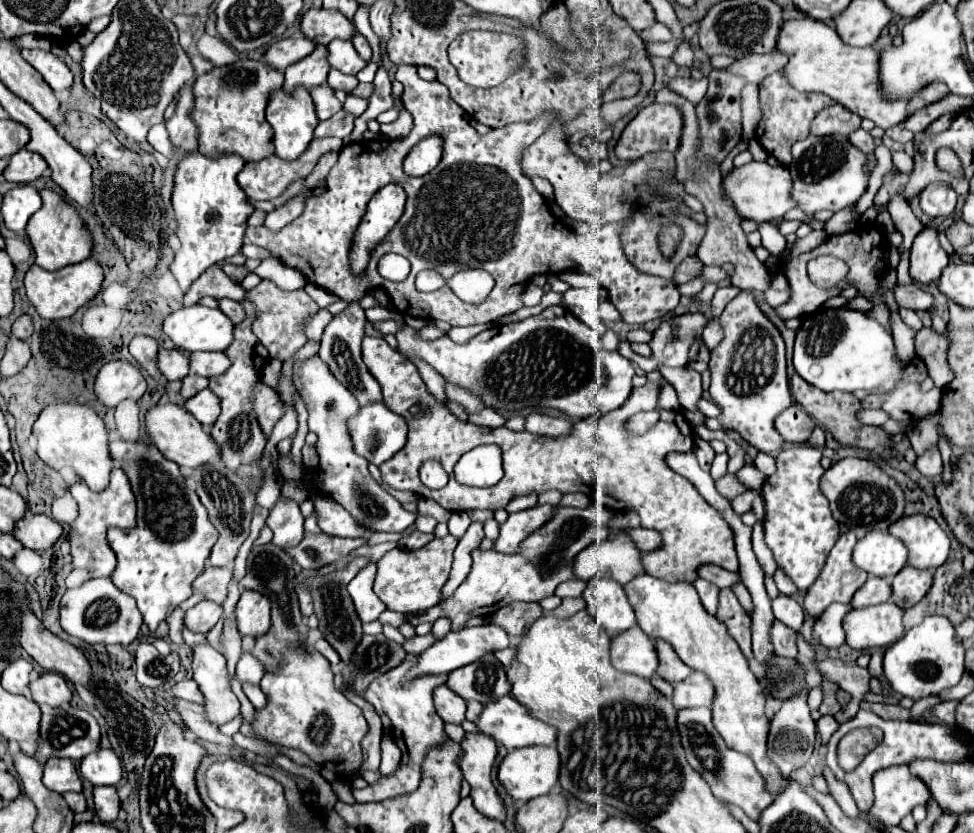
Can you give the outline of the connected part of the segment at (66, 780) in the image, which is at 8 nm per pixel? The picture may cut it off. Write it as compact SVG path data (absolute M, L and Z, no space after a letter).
M50 758L44 766L44 786L58 794L64 792L82 792L82 780L76 772L72 760L66 758Z

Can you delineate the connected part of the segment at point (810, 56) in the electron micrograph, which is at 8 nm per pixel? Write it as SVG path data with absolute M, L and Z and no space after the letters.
M800 18L800 20L784 22L784 30L780 32L780 42L776 48L790 54L790 62L784 68L784 74L788 76L792 86L796 86L796 90L800 90L800 92L822 92L840 104L844 102L844 106L850 104L850 108L854 112L858 112L862 118L873 121L876 126L885 131L908 118L908 100L906 98L890 100L884 96L884 90L880 84L880 52L876 48L872 48L872 46L854 48L850 44L844 44L840 34L832 26L828 26L820 20L814 20L814 18Z

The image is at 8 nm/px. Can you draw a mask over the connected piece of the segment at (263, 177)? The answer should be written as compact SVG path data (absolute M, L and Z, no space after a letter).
M322 138L322 140L312 140L310 146L306 148L306 152L296 162L284 162L276 156L268 156L258 162L248 162L248 164L244 164L242 172L238 174L238 184L250 200L274 200L278 196L282 196L292 182L308 178L312 174L314 166L318 164L320 156L324 156L326 152L332 152L332 150L340 150L342 146L344 146L344 142L340 138Z

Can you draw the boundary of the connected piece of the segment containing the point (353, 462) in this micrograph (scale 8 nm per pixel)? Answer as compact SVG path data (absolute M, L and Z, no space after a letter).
M312 356L294 366L294 386L306 402L308 426L318 434L315 449L318 454L316 476L320 480L318 492L330 496L340 506L344 506L350 516L364 528L372 532L404 532L414 524L414 514L408 512L394 496L390 496L368 472L368 460L354 452L354 442L348 432L348 420L360 410L356 398L346 390L328 370L328 366Z

